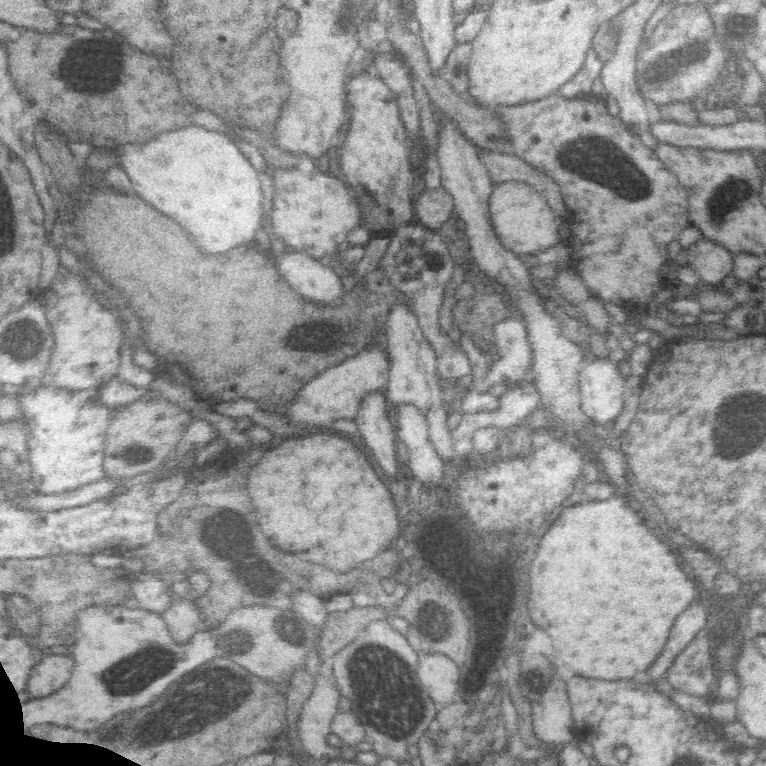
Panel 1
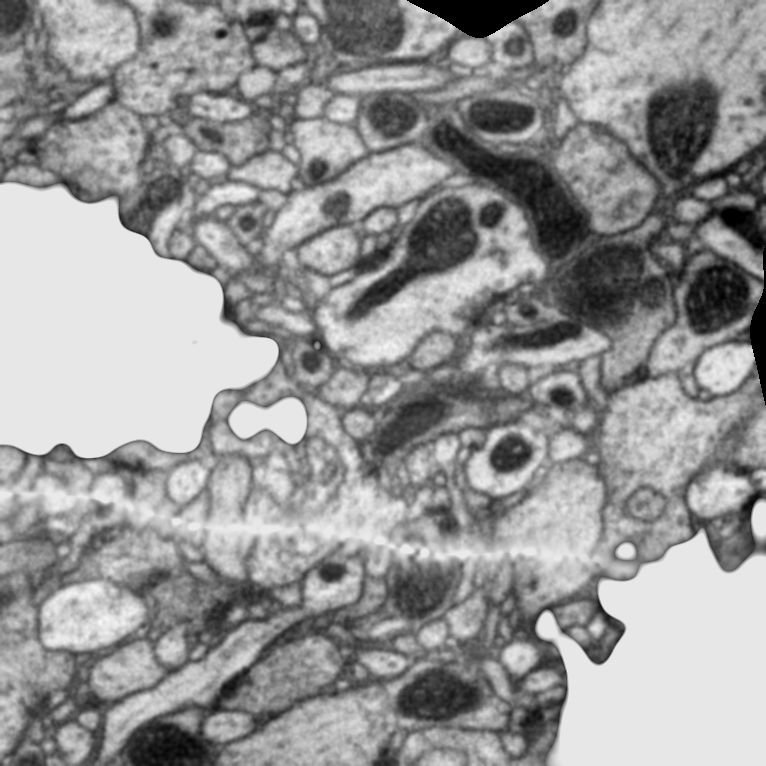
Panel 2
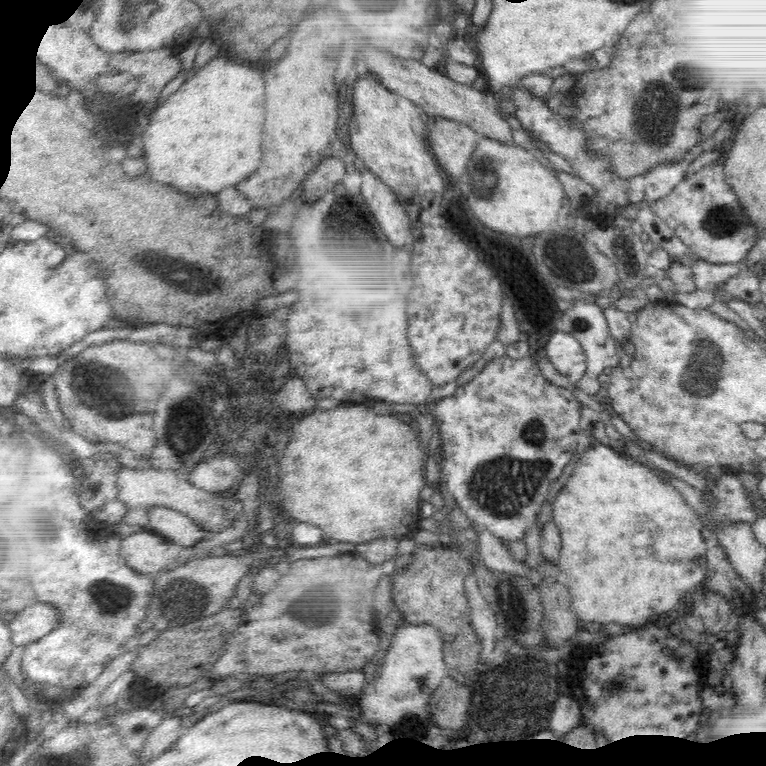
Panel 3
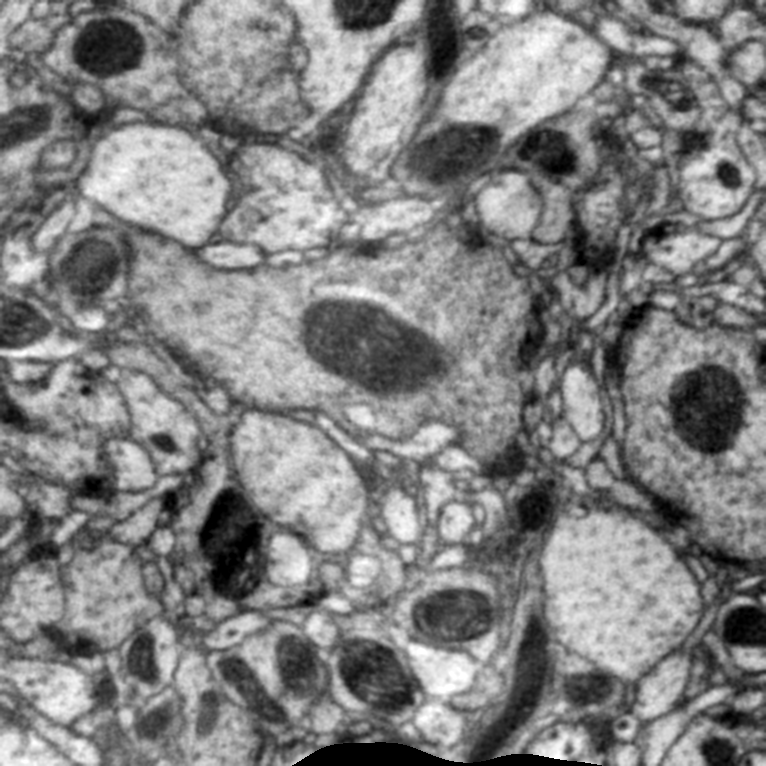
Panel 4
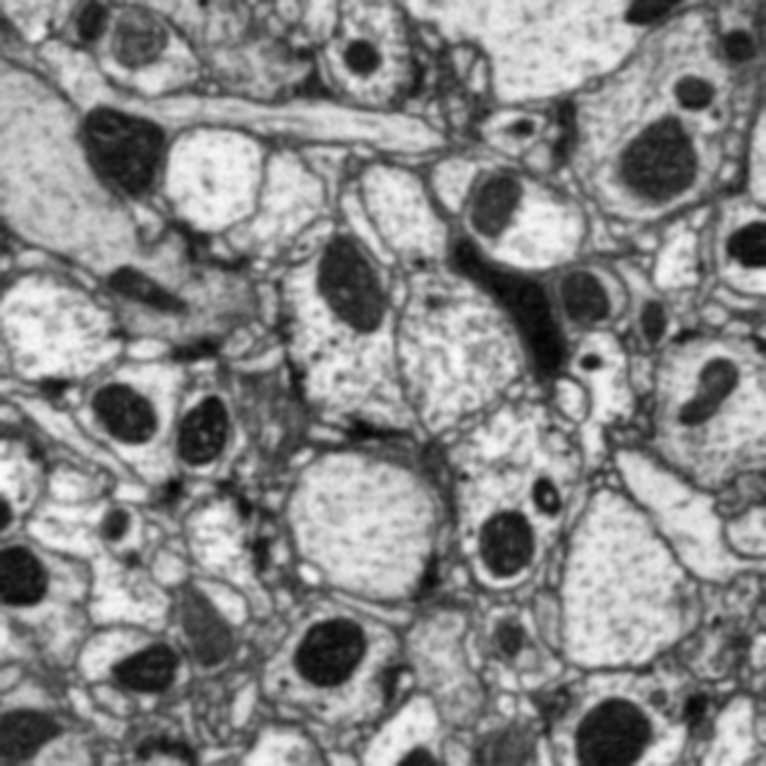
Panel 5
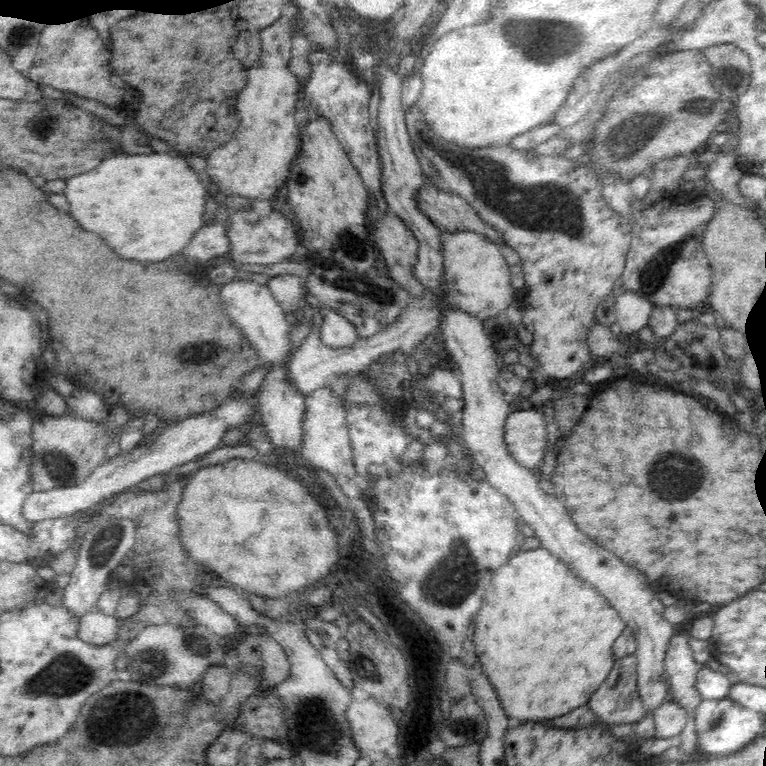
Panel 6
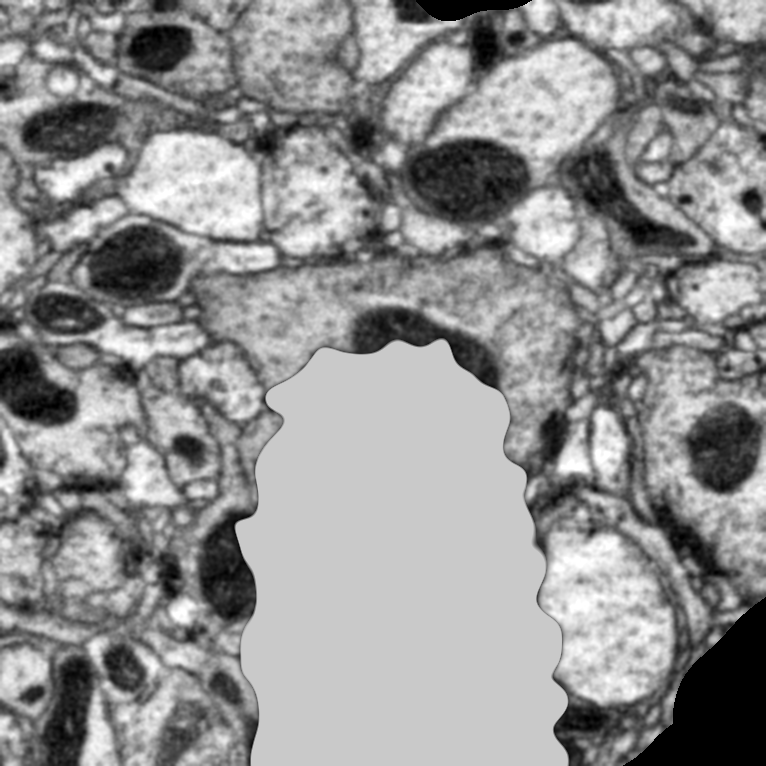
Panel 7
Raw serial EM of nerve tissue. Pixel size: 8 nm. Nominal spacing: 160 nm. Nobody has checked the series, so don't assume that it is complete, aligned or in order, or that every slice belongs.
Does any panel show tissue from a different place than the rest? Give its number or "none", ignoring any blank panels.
2

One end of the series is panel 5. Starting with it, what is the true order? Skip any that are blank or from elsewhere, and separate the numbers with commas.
5, 3, 6, 1, 4, 7

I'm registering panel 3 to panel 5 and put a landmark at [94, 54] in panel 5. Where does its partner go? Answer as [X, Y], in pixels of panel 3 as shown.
[90, 40]

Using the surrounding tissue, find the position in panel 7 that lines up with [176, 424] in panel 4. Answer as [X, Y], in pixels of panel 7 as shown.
[193, 423]

